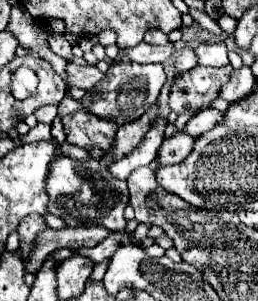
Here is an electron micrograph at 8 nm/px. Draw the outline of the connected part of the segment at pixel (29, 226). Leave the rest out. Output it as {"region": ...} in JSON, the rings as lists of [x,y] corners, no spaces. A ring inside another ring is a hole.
{"region":[[[28,215],[28,217],[20,223],[18,233],[20,233],[20,243],[22,243],[22,245],[20,245],[20,255],[22,255],[22,257],[26,257],[26,255],[30,253],[34,237],[36,237],[40,231],[44,231],[44,229],[48,229],[48,225],[44,223],[44,219],[42,219],[40,215]]]}

